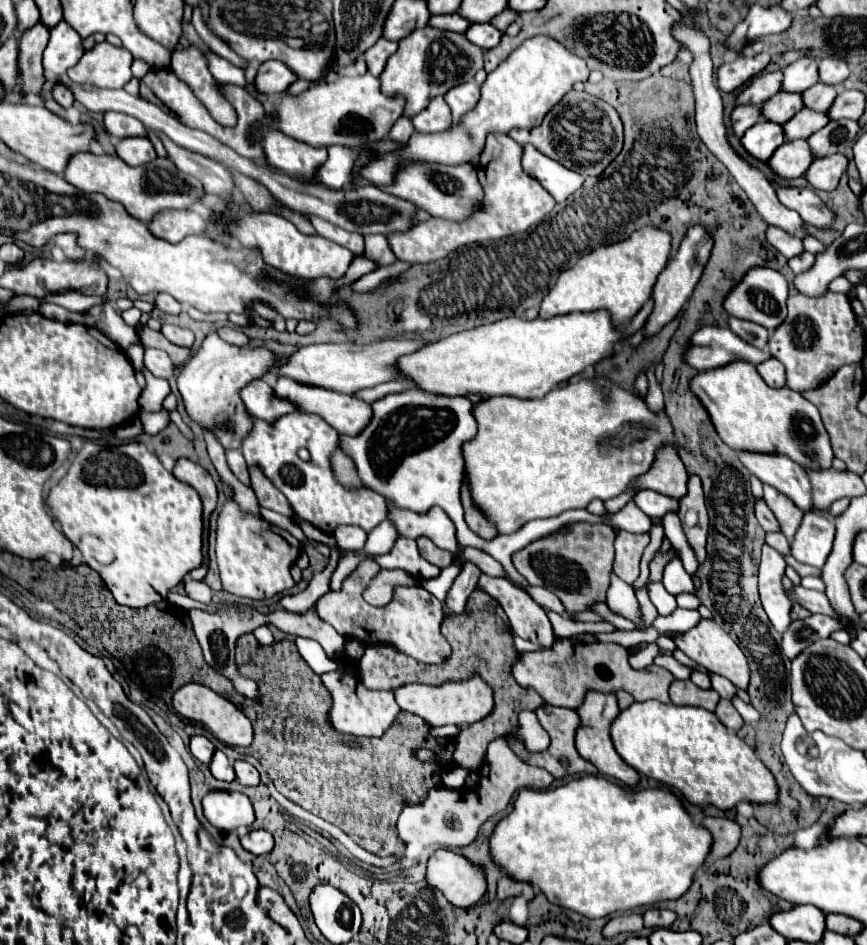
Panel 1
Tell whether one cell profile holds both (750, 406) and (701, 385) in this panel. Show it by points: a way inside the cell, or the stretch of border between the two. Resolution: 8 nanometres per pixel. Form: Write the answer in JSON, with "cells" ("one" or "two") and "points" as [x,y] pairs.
{"cells":"one","points":[[721,398]]}

